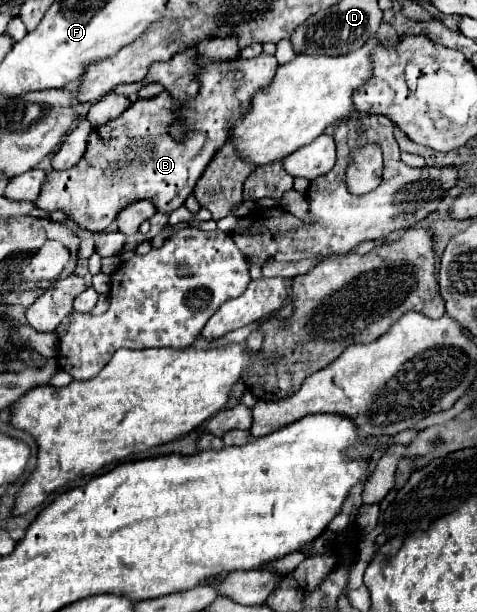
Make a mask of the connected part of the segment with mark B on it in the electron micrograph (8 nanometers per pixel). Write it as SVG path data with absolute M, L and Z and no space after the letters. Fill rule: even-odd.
M260 53L254 59L232 59L232 61L218 61L218 63L204 63L200 73L200 93L186 101L184 105L176 105L174 97L164 91L152 99L138 99L132 103L118 119L112 119L100 127L94 127L88 135L88 147L84 157L68 171L48 171L48 183L44 183L40 191L40 199L36 199L36 207L42 211L62 211L68 219L74 219L80 229L88 231L104 231L112 219L118 217L122 209L130 203L148 199L154 203L156 211L170 215L174 209L182 207L186 197L194 191L196 181L200 179L202 171L206 169L208 161L214 157L218 147L228 141L228 123L238 121L242 109L248 105L252 95L266 87L276 73L278 61L274 55ZM180 109L180 119L184 121L184 137L176 141L168 127L174 123L174 111Z

